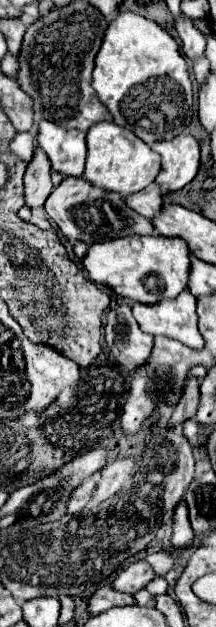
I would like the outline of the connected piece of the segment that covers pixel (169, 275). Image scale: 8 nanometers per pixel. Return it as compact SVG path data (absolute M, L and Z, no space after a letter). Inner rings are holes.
M125 236L115 240L95 242L83 266L89 272L89 278L95 284L109 286L115 294L141 302L141 304L157 304L163 298L175 298L183 290L187 290L189 282L189 248L181 238L165 238L165 236Z

